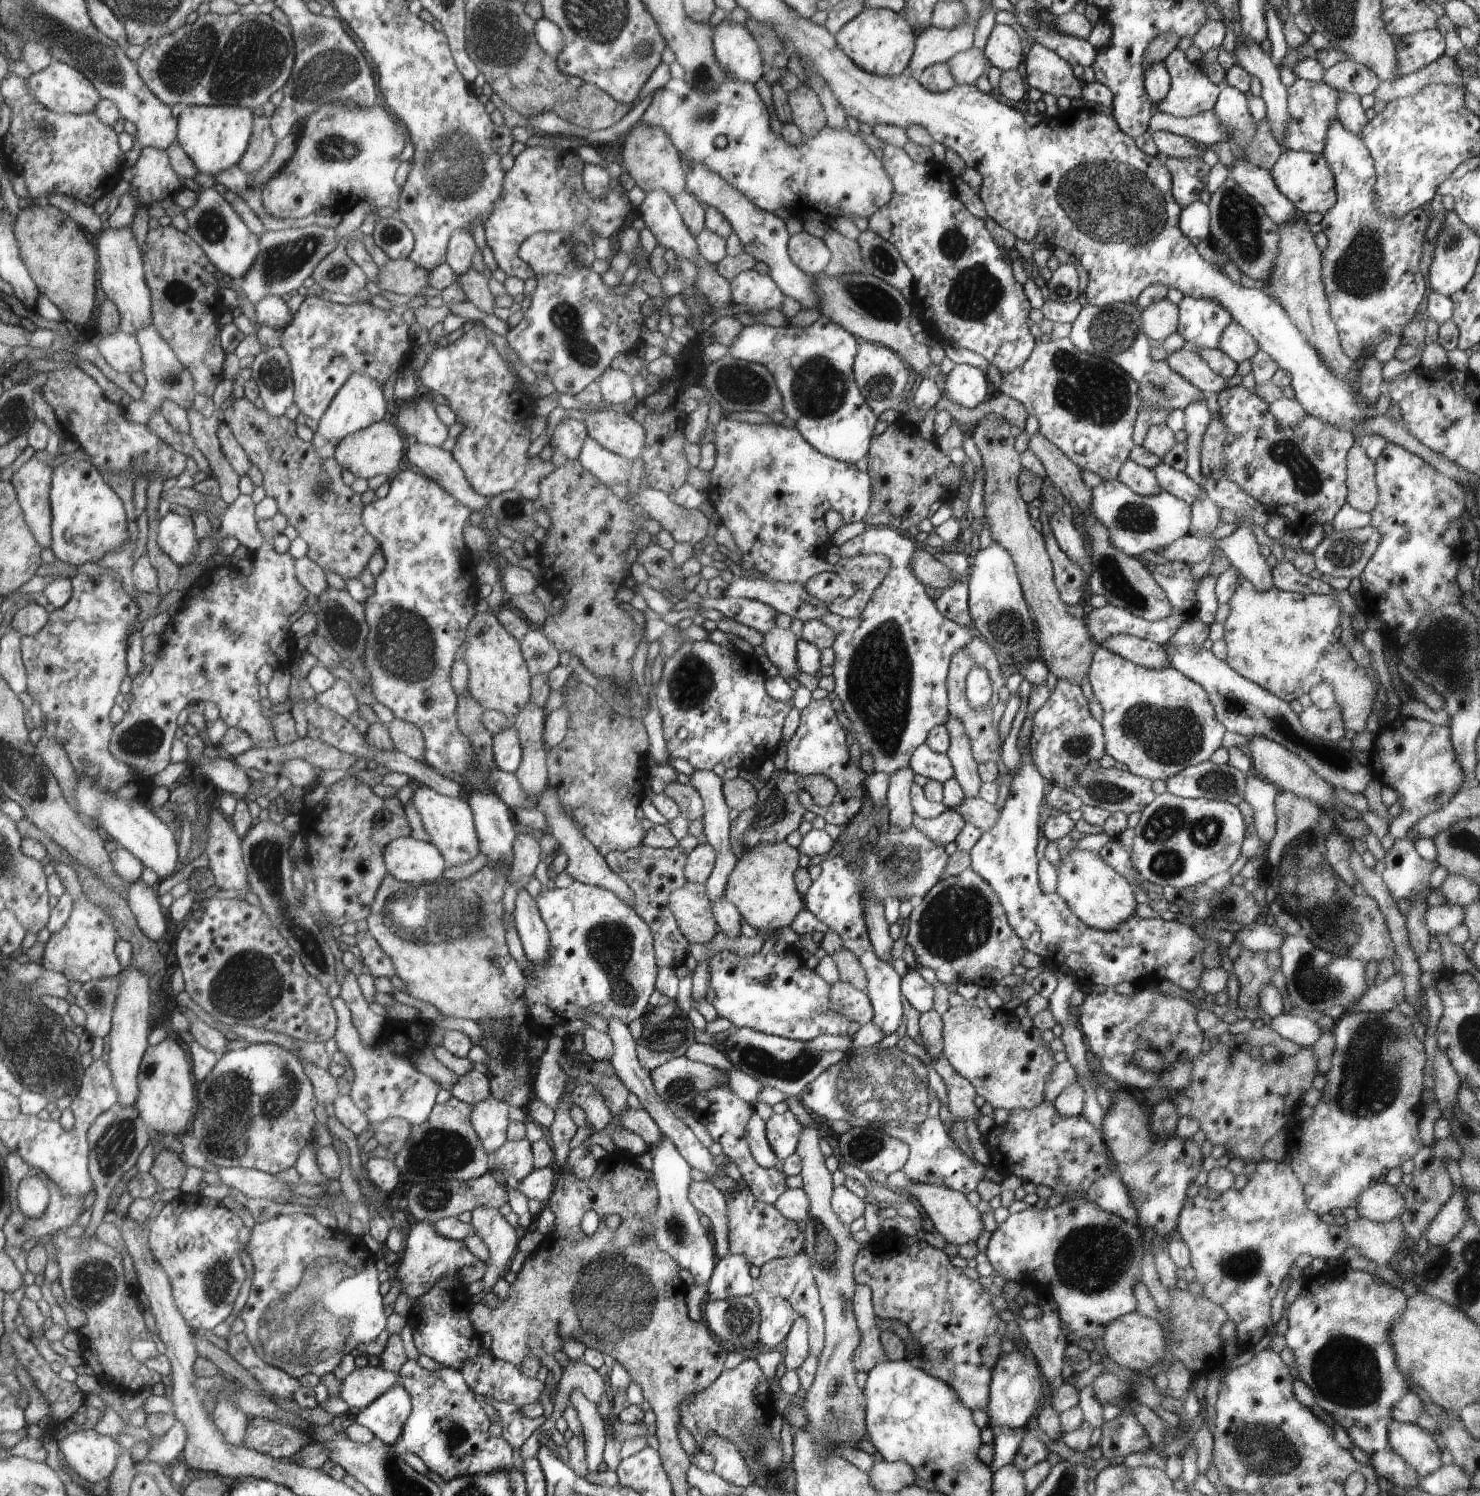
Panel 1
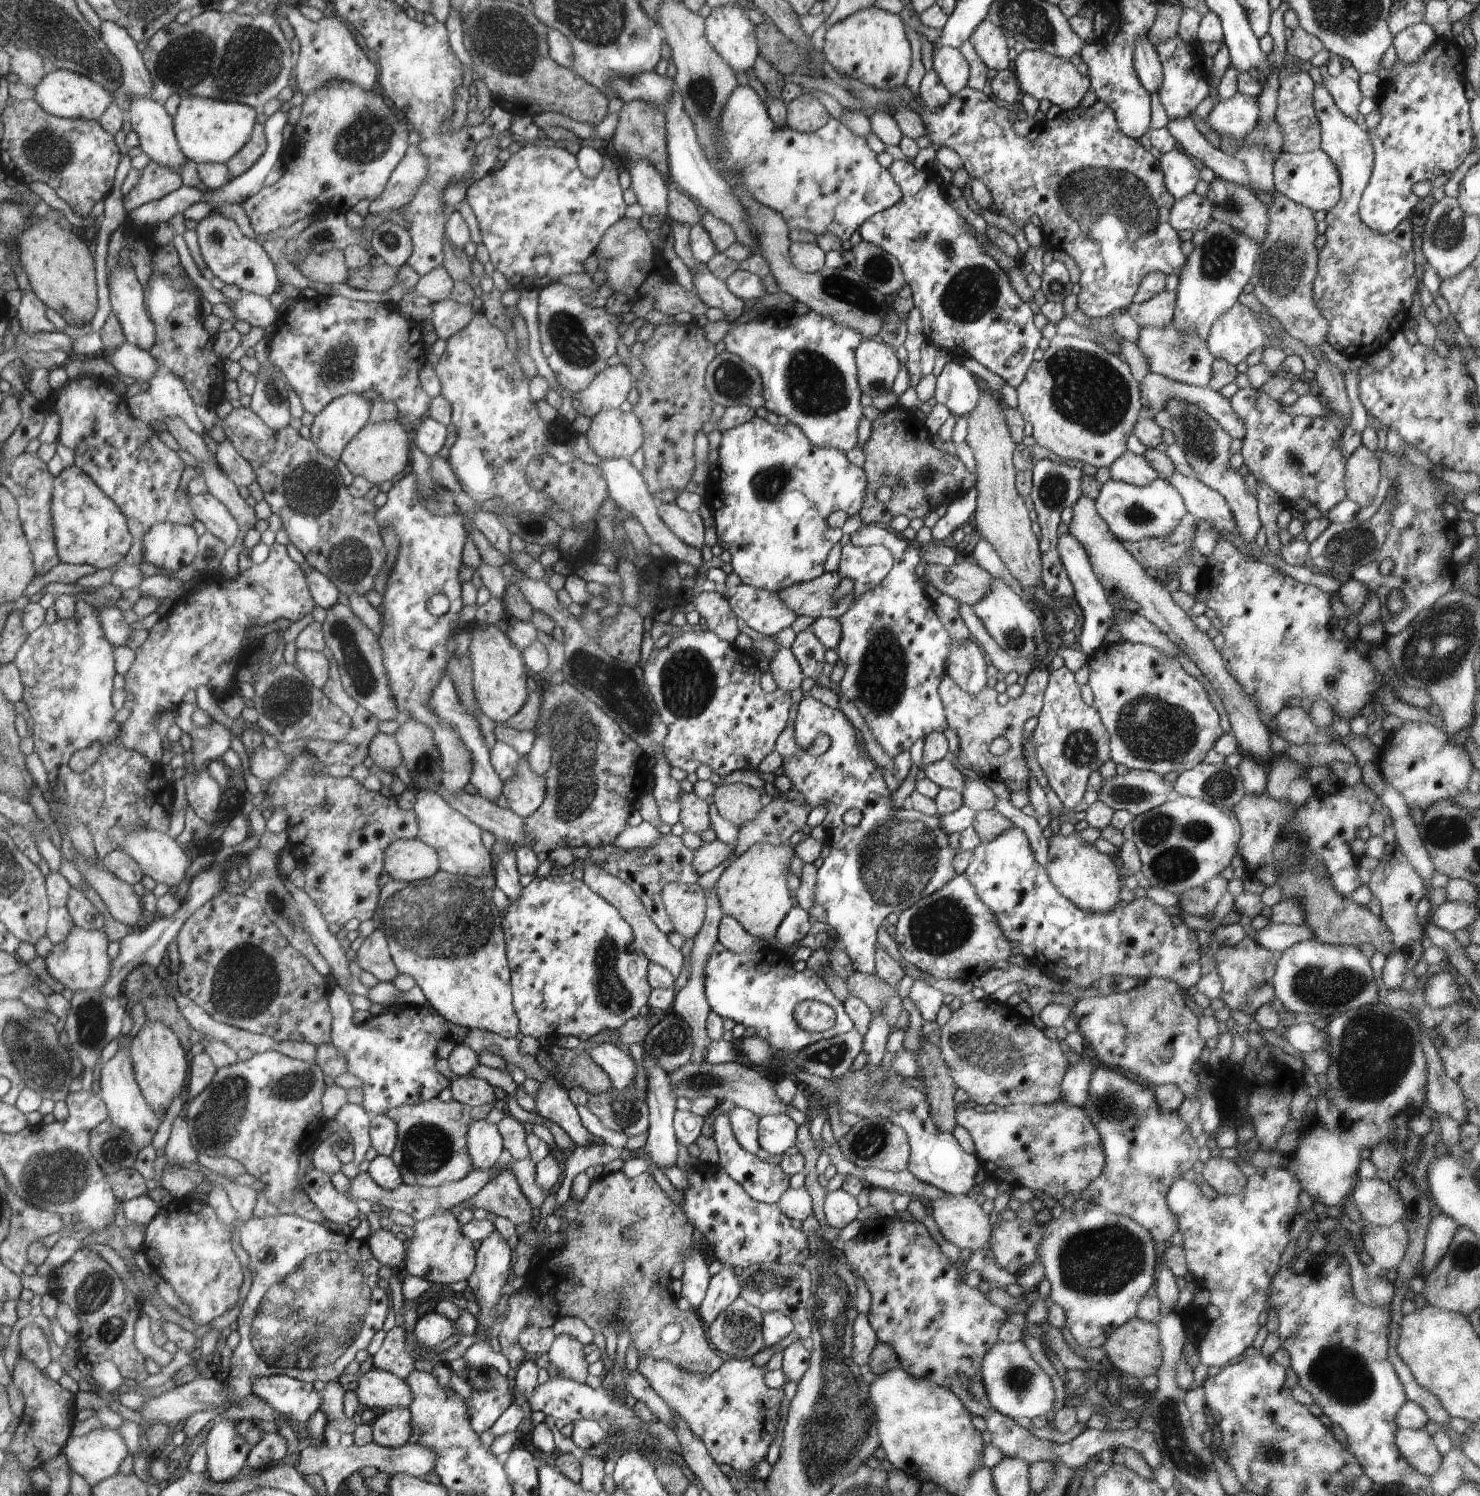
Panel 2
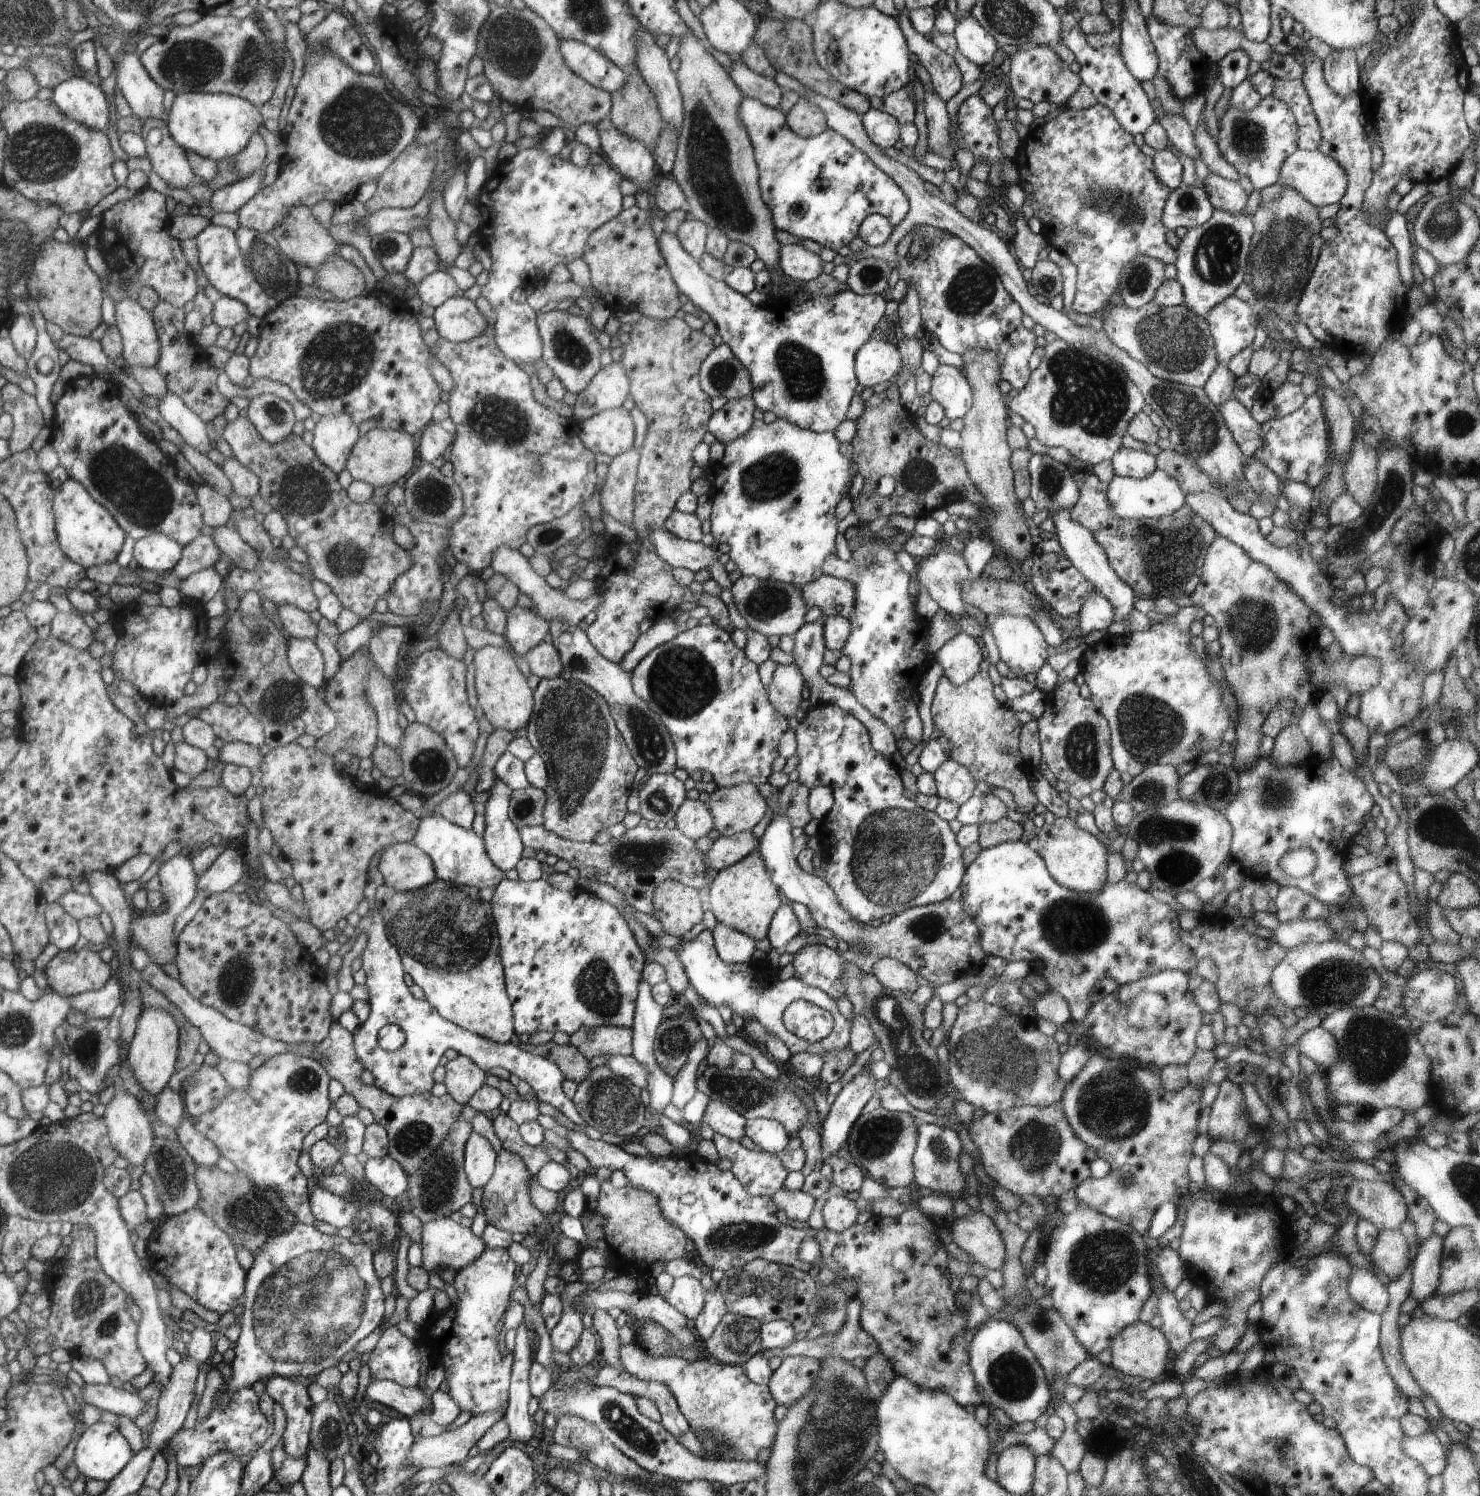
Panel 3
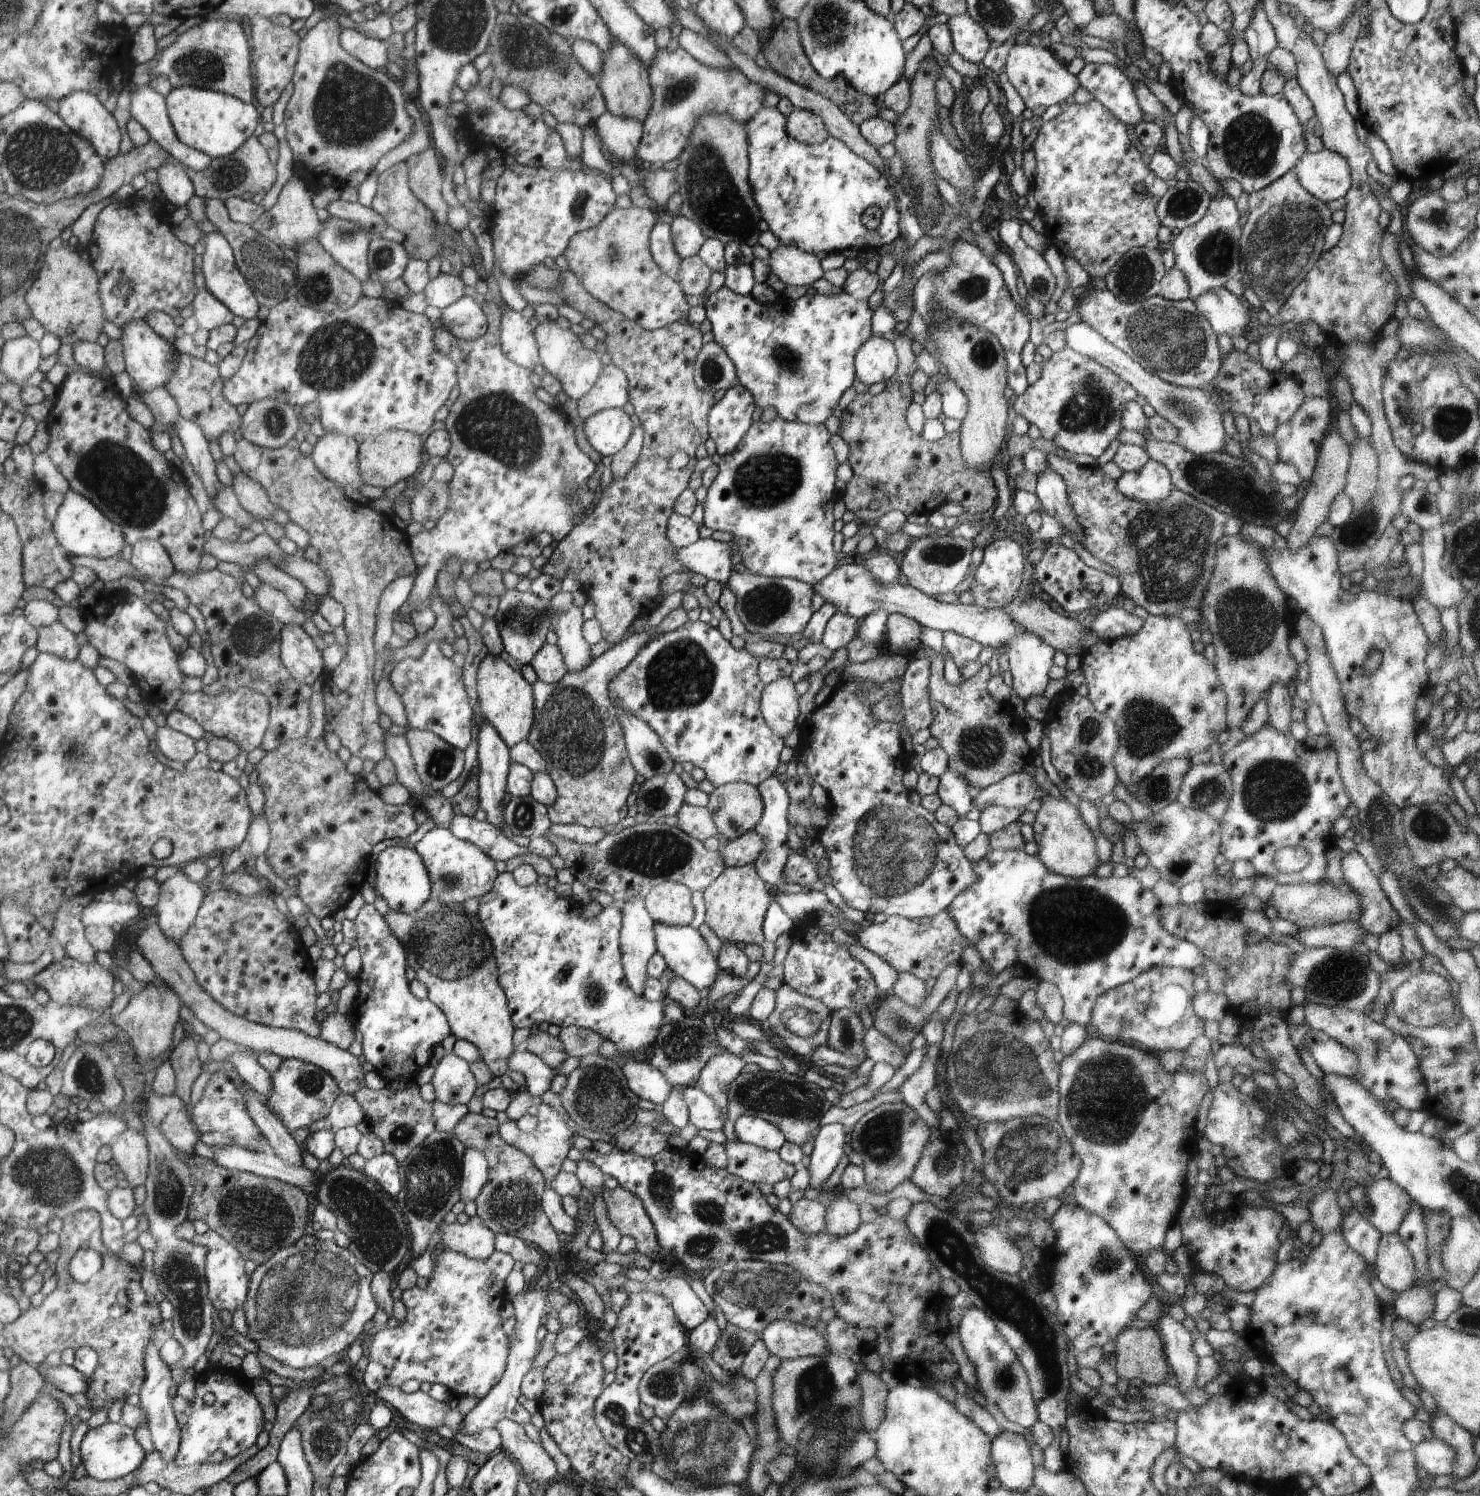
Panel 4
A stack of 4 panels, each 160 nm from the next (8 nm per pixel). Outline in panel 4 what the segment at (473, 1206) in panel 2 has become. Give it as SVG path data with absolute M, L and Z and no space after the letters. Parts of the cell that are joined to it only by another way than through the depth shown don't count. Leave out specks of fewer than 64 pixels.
M468 1113L451 1131L465 1148L480 1148L488 1158L489 1174L486 1184L479 1196L474 1200L477 1216L494 1234L508 1234L524 1240L528 1245L534 1244L553 1258L556 1263L557 1285L564 1288L578 1302L582 1302L587 1311L587 1318L605 1326L605 1305L594 1286L582 1276L568 1268L567 1256L560 1248L558 1234L552 1227L551 1220L544 1214L542 1199L544 1195L544 1178L540 1170L524 1151L518 1150L504 1142L499 1135L499 1123L496 1118L488 1118L484 1114Z

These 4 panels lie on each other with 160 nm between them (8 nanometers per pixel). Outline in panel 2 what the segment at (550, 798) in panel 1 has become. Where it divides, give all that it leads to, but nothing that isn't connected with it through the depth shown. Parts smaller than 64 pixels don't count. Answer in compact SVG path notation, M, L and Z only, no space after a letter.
M586 858L586 860L582 862L584 864L583 881L587 883L596 894L601 895L604 899L607 899L612 906L617 907L619 913L630 923L634 930L634 948L641 951L651 963L656 963L666 968L666 970L677 979L678 976L680 976L680 972L682 972L682 966L684 966L684 956L680 950L676 949L668 942L666 933L662 932L654 922L652 922L638 895L625 882L622 882L618 877L609 875L596 863L592 862L592 860Z

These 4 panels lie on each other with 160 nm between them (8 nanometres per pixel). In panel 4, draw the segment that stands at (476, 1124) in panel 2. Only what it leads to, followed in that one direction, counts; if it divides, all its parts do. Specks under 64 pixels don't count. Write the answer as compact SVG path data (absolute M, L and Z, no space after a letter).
M465 1148L462 1162L461 1200L465 1204L475 1200L488 1180L489 1165L480 1148Z

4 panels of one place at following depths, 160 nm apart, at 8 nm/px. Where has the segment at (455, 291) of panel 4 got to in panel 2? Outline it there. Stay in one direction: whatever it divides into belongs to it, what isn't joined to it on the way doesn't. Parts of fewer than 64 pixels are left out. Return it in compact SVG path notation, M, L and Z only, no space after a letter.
M440 266L421 276L412 290L411 296L426 296L430 302L437 303L450 299L453 286L453 278L443 266Z

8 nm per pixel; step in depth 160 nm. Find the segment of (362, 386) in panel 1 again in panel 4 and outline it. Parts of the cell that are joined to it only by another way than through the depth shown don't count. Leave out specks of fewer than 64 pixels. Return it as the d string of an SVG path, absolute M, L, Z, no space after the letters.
M326 430L310 456L323 474L339 486L360 488L359 444L352 436Z

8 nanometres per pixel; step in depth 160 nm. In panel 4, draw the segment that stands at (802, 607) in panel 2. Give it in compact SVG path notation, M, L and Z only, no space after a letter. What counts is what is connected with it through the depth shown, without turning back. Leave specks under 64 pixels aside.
M855 559L842 563L840 567L828 574L828 577L824 578L823 581L818 582L813 587L813 592L822 596L824 602L834 604L836 612L855 617L858 620L861 620L870 612L878 610L878 608L884 608L890 614L904 614L904 616L916 620L922 627L940 630L942 633L951 631L974 641L982 647L990 646L993 650L1001 650L1016 634L1025 632L1022 626L1018 626L1018 622L1012 620L1012 616L1006 609L986 609L985 607L960 603L946 604L935 600L934 597L928 597L909 585L888 584L888 586L884 586Z

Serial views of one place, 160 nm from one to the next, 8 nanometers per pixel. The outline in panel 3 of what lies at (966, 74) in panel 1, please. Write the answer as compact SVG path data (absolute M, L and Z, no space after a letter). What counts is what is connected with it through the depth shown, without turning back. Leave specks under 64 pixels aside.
M905 8L900 11L898 16L895 15L894 17L897 17L898 24L904 32L908 48L910 52L918 56L918 61L930 74L930 82L934 92L944 102L947 102L964 85L955 58L942 52L936 43L926 40L923 34L916 32L906 12L908 9Z

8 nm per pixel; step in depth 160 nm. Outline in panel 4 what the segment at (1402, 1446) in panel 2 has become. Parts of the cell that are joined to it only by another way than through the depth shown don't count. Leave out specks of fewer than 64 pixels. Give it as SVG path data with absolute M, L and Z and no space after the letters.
M1435 1437L1416 1444L1414 1455L1417 1465L1434 1477L1450 1475L1450 1470L1456 1462L1454 1450Z

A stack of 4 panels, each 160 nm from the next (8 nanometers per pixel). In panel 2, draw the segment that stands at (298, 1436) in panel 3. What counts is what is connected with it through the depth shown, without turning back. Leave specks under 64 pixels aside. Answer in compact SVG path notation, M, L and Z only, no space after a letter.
M286 1375L255 1378L252 1396L264 1399L276 1413L287 1417L294 1429L306 1425L321 1405L321 1393L314 1385Z

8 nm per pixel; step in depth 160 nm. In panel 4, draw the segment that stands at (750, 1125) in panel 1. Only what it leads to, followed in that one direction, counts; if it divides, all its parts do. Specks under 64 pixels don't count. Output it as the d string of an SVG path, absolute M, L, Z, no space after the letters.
M682 1087L682 1096L689 1109L689 1124L696 1129L723 1131L727 1119L720 1106L711 1095L705 1094L699 1087Z

